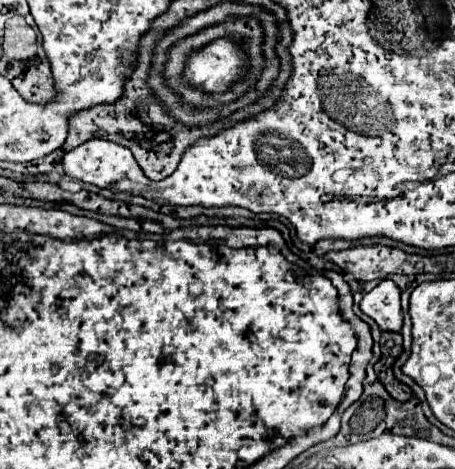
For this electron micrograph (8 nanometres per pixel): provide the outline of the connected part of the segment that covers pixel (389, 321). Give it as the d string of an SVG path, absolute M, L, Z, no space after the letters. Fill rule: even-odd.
M383 280L363 296L361 310L369 318L373 318L381 330L397 332L403 322L399 296L401 292L397 284L393 280Z

